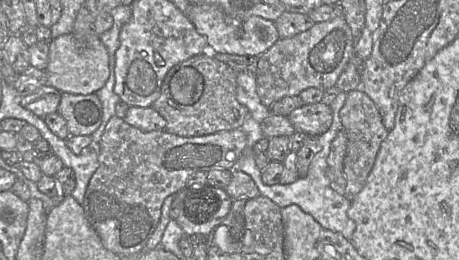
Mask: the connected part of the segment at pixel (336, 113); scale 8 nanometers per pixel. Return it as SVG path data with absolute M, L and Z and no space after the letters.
M340 91L332 104L330 104L333 113L332 124L324 134L319 136L320 151L317 152L312 160L308 173L305 177L298 178L297 181L288 185L266 185L263 183L262 172L256 166L253 147L264 137L264 135L261 130L261 123L256 122L251 116L248 116L241 128L247 137L246 152L241 156L234 170L239 170L252 178L260 192L259 196L269 198L280 208L285 208L290 205L297 205L305 213L310 214L324 229L340 233L346 239L351 240L356 228L355 222L349 218L347 213L348 209L350 208L351 201L346 199L343 195L339 195L331 188L330 184L332 180L328 175L327 164L331 143L338 132L342 130L340 111L344 105L346 97L347 93Z

